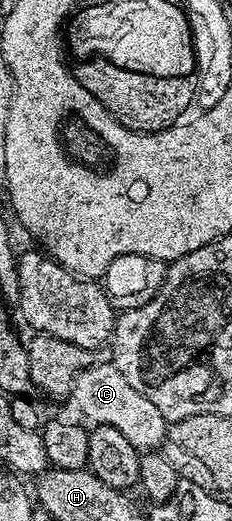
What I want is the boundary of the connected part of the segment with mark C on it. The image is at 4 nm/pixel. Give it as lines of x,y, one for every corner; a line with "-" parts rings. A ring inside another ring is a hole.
99,362
84,370
79,376
74,377
72,389
72,401
90,419
91,425
103,424
114,426
132,442
132,446
139,450
158,450
168,439
168,421
140,394
140,390
134,389
129,384
128,378
120,374
120,370
110,362

